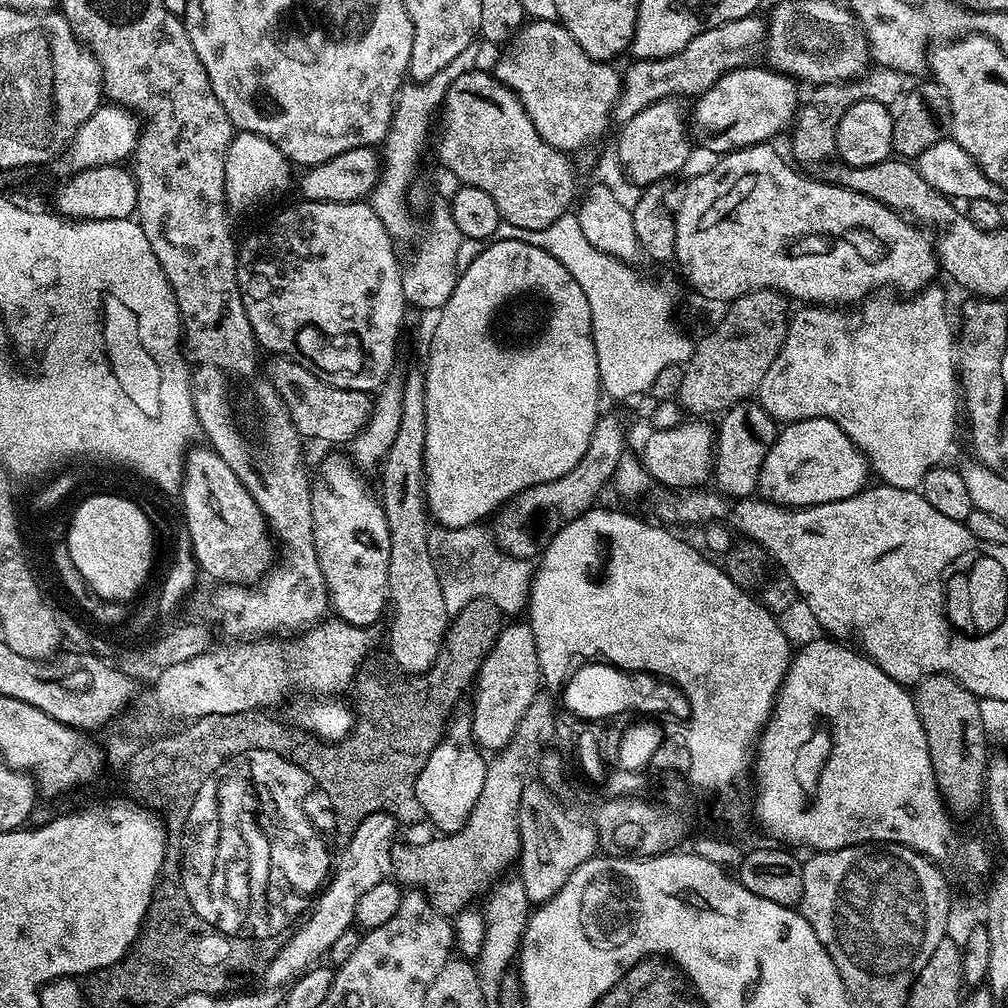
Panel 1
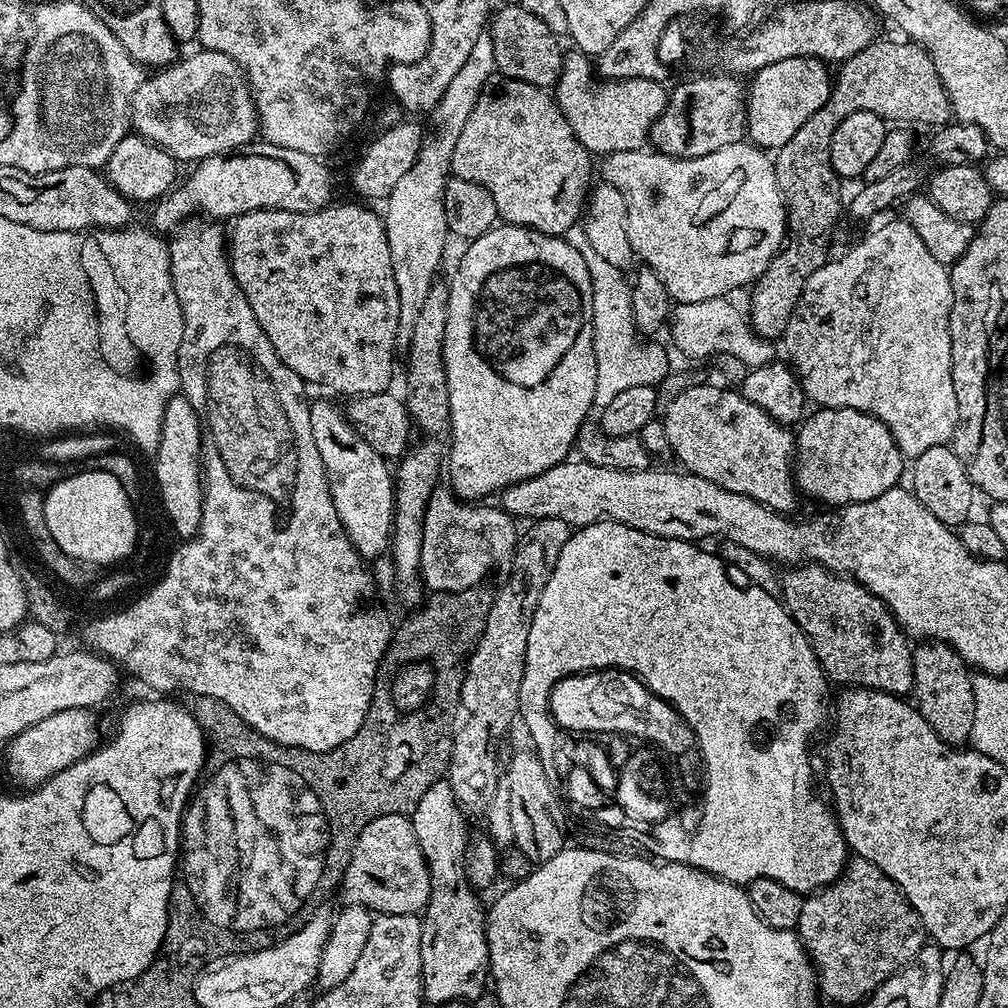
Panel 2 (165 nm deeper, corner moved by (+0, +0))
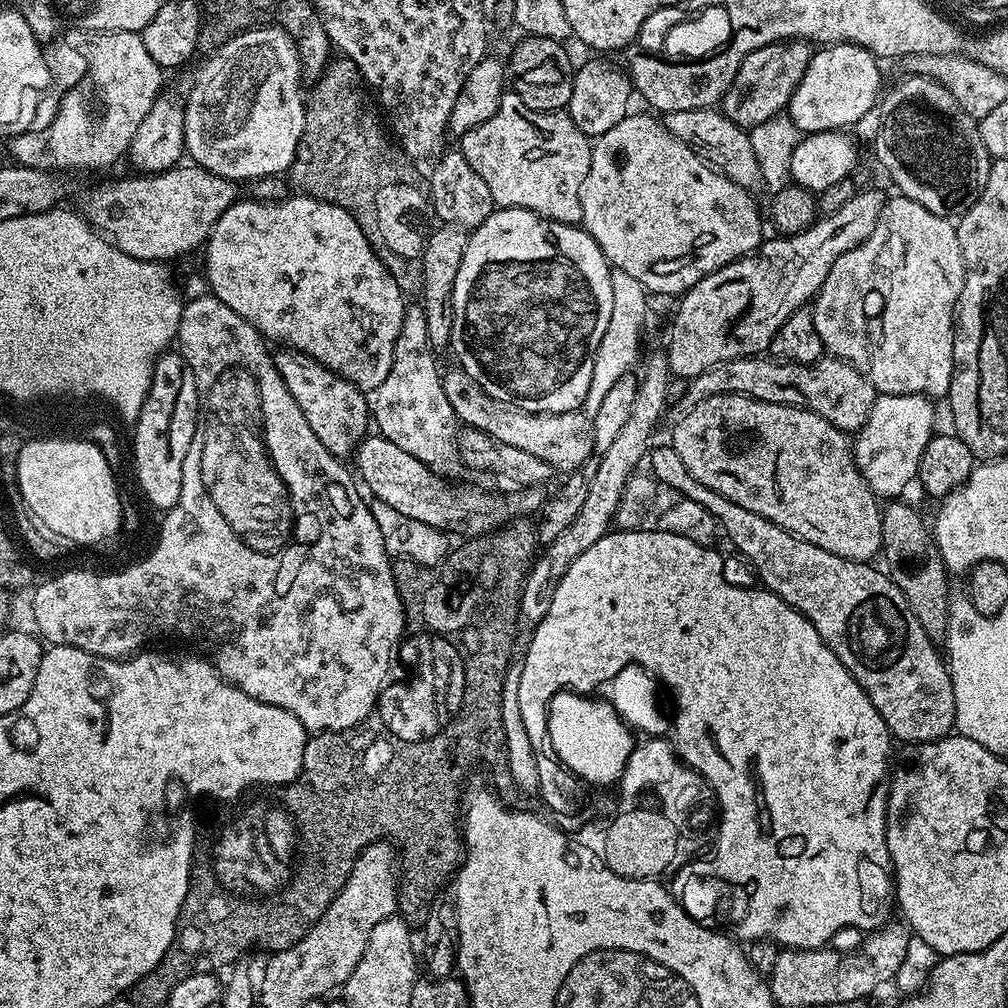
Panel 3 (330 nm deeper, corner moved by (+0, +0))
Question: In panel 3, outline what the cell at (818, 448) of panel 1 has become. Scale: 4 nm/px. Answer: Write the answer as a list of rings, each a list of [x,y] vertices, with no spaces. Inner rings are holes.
[[[877,395],[867,422],[855,433],[851,445],[858,470],[876,497],[903,497],[900,495],[907,490],[908,483],[917,479],[922,450],[926,450],[934,435],[936,408],[932,404],[935,403],[925,395]]]

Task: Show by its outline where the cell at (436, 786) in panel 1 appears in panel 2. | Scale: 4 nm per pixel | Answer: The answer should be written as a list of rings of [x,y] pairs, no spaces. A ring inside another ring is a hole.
[[[447,779],[436,780],[428,785],[422,798],[411,809],[410,819],[418,846],[428,859],[428,873],[432,879],[432,889],[428,904],[422,913],[422,978],[424,979],[423,999],[436,1006],[443,1006],[451,1000],[477,1000],[490,984],[488,966],[488,922],[485,905],[480,905],[477,889],[468,880],[468,857],[470,855],[470,835],[465,809],[460,807],[454,790]]]

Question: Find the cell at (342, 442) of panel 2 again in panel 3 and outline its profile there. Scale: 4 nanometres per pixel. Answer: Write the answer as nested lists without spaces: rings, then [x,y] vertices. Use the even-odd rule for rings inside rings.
[[[285,347],[280,353],[277,351],[274,359],[278,374],[282,374],[282,382],[286,382],[286,390],[290,390],[294,402],[298,402],[298,410],[306,414],[310,430],[318,434],[318,442],[322,442],[332,456],[351,457],[370,428],[369,397],[334,370],[322,366],[322,362],[297,352],[295,348]]]

